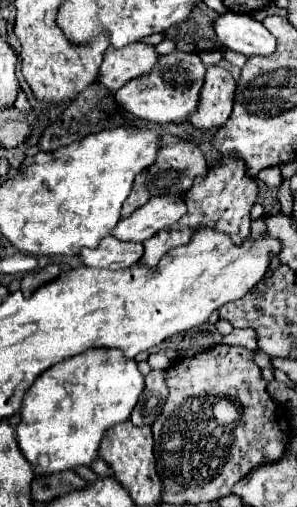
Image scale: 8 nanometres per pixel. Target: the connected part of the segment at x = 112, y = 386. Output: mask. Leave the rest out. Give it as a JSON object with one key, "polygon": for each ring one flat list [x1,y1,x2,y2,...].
{"polygon":[[83,351,59,367,51,367,25,391,21,405,21,423,17,425,17,443,37,475,51,475,65,469,91,467,99,457,99,445,107,429,129,419,143,391,143,375,133,359,123,359,119,351]]}

